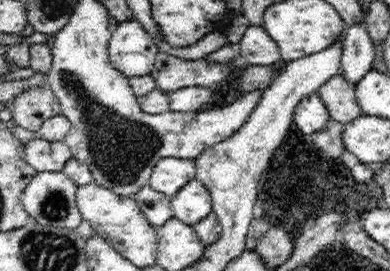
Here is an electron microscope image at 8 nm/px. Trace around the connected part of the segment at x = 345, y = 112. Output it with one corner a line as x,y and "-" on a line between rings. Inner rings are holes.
341,74
328,79
317,92
326,105
331,120
346,124
363,115
356,100
355,85

